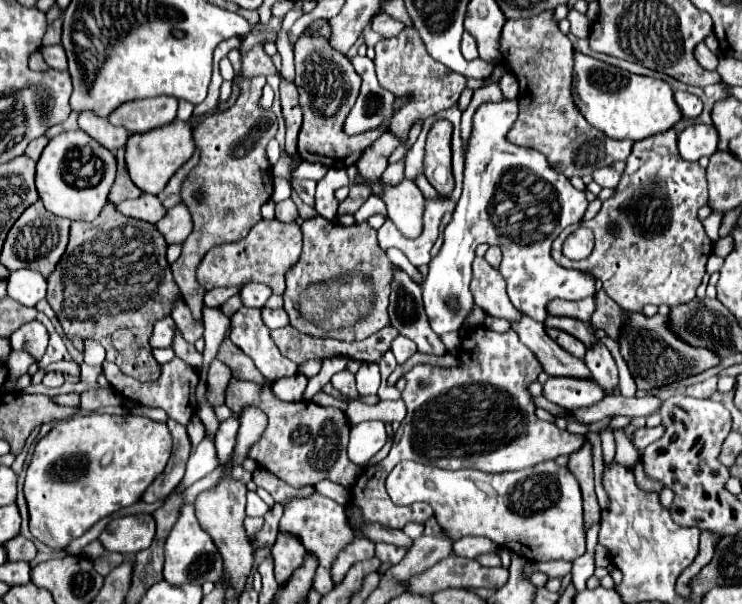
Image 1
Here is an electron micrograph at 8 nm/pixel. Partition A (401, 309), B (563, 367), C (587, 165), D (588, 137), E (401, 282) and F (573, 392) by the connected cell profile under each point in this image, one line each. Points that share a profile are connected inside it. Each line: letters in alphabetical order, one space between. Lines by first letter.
A E
B
C D
F

